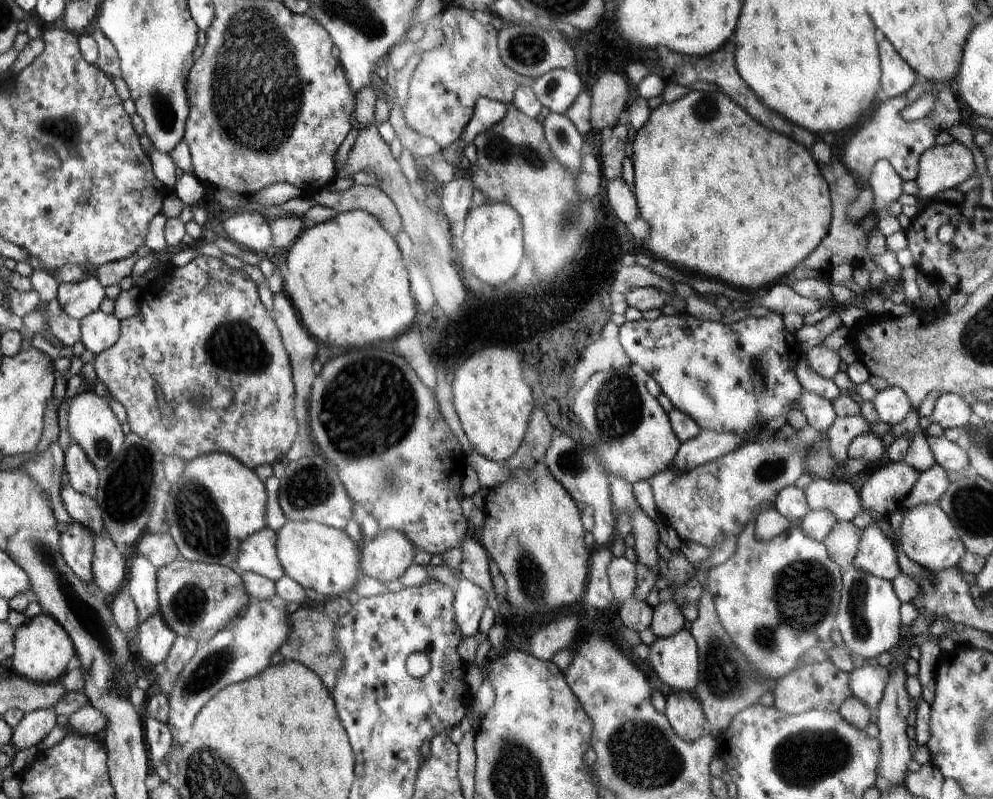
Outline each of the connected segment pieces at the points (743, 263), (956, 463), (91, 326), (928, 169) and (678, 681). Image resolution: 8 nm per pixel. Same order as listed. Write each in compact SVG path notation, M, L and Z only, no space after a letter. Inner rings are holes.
M716 90L688 91L682 98L675 100L674 104L663 102L657 108L652 109L648 122L637 130L633 140L631 159L634 166L633 193L639 216L650 226L647 237L637 245L638 249L656 260L669 262L675 269L687 275L718 281L745 294L760 288L769 288L776 283L776 280L780 280L788 272L794 270L796 264L806 260L818 248L826 235L824 232L827 233L830 228L833 216L830 190L828 190L826 180L822 178L818 164L812 160L812 156L800 144L784 138L782 134L776 136L776 132L766 130L762 124L752 120L742 108L738 108L726 94L720 94Z
M928 436L926 443L934 455L935 462L945 471L958 471L962 468L970 468L969 458L960 443L953 443L941 436Z
M99 308L79 320L81 341L92 354L100 354L109 349L119 339L119 320Z
M960 141L936 144L919 158L919 173L915 180L918 186L916 200L926 206L940 191L955 188L974 174L974 156Z
M682 629L671 637L657 638L649 646L650 666L659 679L678 691L694 692L699 675L699 652L690 631Z

